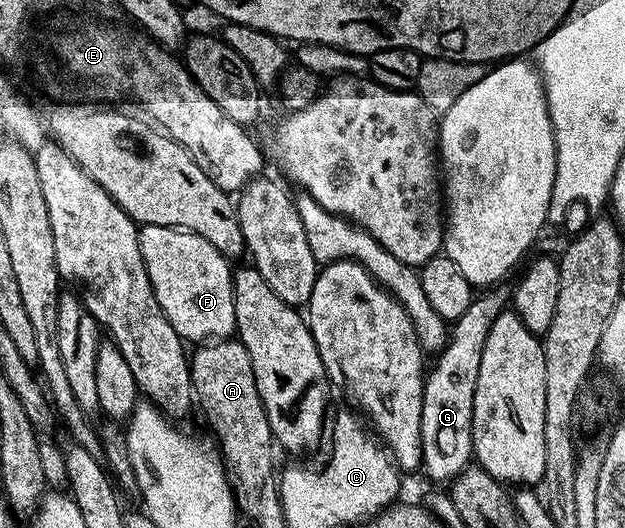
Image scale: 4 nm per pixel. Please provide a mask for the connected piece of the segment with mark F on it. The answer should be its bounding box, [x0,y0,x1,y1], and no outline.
[139,226,236,345]

